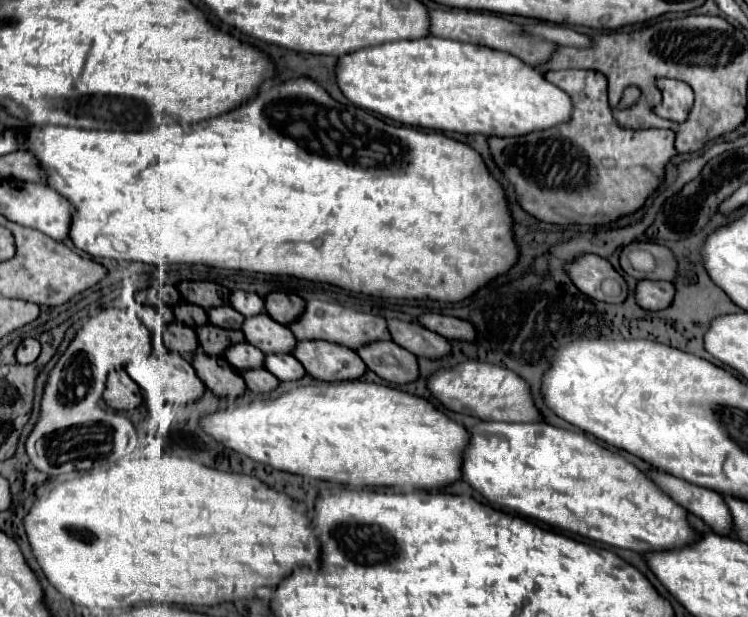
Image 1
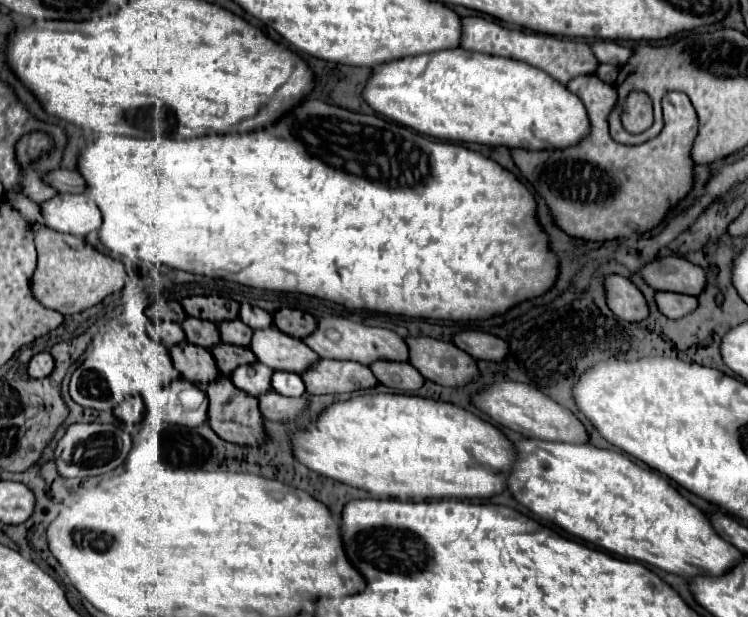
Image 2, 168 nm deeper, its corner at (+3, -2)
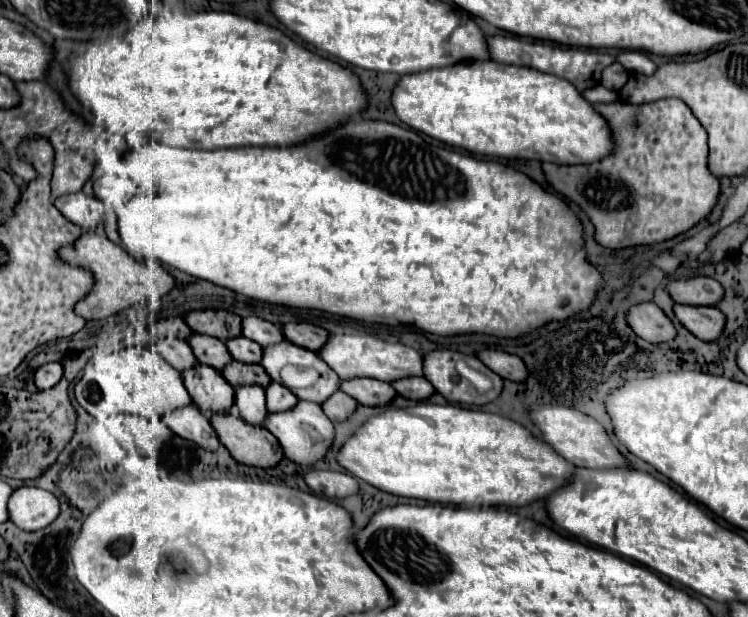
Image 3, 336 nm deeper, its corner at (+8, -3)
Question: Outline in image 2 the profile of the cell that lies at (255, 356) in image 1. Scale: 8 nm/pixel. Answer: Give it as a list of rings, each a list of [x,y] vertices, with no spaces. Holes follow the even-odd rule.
[[[254,363],[254,365],[242,365],[238,367],[230,381],[242,389],[242,391],[250,391],[250,395],[258,397],[262,395],[262,391],[270,391],[272,385],[270,385],[270,377],[272,377],[274,371],[270,371],[270,367],[262,365],[262,363]]]

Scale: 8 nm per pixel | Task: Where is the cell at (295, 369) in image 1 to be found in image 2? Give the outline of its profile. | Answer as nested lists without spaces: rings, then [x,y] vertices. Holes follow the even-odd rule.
[[[274,371],[272,389],[280,391],[280,395],[286,395],[286,397],[300,397],[306,393],[302,377],[296,373],[286,373],[286,371]]]

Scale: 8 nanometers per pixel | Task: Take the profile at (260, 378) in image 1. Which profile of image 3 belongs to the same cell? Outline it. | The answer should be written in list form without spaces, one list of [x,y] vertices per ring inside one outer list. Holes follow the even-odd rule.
[[[299,400],[293,408],[283,410],[283,412],[267,412],[265,428],[279,440],[287,458],[291,458],[297,464],[313,464],[315,460],[323,458],[323,454],[327,452],[333,440],[331,420],[323,414],[319,404],[307,402],[307,400]]]

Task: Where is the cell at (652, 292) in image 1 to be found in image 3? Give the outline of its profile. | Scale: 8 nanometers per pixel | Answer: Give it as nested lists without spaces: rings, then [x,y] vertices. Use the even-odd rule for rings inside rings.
[[[675,304],[673,312],[677,320],[701,340],[713,340],[713,336],[721,332],[721,324],[725,324],[725,316],[721,316],[715,306]]]

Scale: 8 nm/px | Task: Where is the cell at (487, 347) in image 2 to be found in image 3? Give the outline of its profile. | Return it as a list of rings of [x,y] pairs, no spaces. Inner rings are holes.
[[[481,350],[481,352],[477,352],[477,358],[487,368],[491,368],[495,374],[499,374],[501,378],[523,380],[527,376],[523,360],[519,356],[503,352],[503,350]]]

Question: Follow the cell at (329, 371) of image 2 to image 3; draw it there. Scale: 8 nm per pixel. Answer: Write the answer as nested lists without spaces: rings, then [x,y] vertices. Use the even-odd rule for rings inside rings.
[[[353,378],[353,380],[341,380],[339,390],[355,398],[357,402],[365,406],[381,406],[387,404],[395,392],[391,384],[375,380],[375,378]]]

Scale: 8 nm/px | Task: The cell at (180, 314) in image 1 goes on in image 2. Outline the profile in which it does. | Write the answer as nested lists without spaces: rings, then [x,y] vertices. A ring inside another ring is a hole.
[[[188,317],[188,319],[182,323],[182,329],[184,329],[184,333],[186,333],[186,341],[190,341],[192,345],[204,347],[204,349],[216,347],[216,345],[222,341],[222,339],[220,339],[218,325],[216,325],[216,323],[210,323],[210,321],[202,321],[202,319]]]

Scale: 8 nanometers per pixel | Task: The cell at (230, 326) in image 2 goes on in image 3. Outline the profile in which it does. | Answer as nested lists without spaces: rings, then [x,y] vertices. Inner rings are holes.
[[[245,336],[229,338],[229,340],[225,342],[225,346],[227,346],[227,350],[231,352],[231,356],[233,356],[235,360],[249,362],[249,364],[261,362],[261,352],[263,352],[263,348],[261,348],[257,342],[247,340]]]

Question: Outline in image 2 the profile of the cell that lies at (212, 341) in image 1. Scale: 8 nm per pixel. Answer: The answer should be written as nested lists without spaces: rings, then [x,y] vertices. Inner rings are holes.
[[[220,343],[210,349],[210,353],[216,359],[216,365],[222,375],[232,375],[234,367],[240,367],[244,363],[256,363],[256,355],[248,347],[236,347],[228,343]]]

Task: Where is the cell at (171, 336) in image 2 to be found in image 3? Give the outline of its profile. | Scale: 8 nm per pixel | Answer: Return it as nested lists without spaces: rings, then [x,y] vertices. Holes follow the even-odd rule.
[[[167,336],[167,338],[157,340],[155,346],[157,346],[157,352],[159,352],[175,370],[179,370],[179,372],[191,368],[191,366],[195,364],[195,360],[197,360],[185,340]]]

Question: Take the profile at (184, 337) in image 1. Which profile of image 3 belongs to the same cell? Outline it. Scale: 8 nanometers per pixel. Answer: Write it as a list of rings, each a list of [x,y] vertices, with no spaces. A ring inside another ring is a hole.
[[[197,362],[193,368],[185,370],[181,376],[189,396],[205,414],[231,410],[233,386],[221,376],[219,370]]]

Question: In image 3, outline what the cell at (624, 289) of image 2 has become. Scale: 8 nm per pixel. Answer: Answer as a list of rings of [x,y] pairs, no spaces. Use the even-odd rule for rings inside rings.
[[[643,302],[643,304],[631,306],[627,310],[625,318],[627,318],[627,324],[631,326],[631,330],[639,338],[649,340],[653,344],[667,342],[675,336],[675,328],[673,328],[671,320],[653,302]]]

